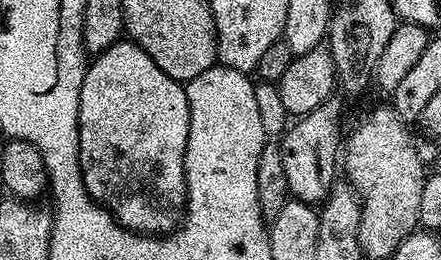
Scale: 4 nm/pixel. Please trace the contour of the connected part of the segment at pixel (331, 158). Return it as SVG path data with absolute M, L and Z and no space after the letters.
M332 96L322 103L317 109L309 114L298 117L294 124L284 136L279 144L281 158L284 160L285 177L288 179L288 190L290 195L296 200L301 200L305 204L312 206L322 205L331 193L333 185L336 183L335 168L337 172L337 161L341 156L341 132L339 136L339 120L341 118L341 104L338 97Z

